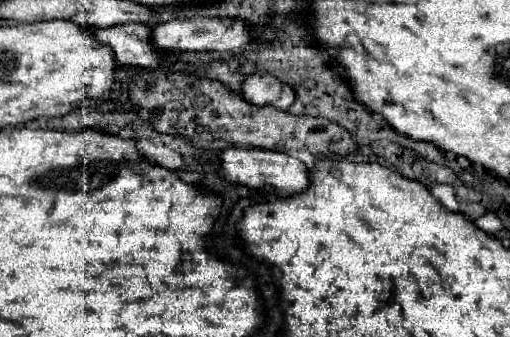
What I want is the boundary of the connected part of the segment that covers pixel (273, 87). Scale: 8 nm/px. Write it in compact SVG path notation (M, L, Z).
M257 72L257 74L249 76L243 82L241 92L243 92L243 98L251 104L259 104L259 106L271 104L271 106L279 106L279 108L291 106L291 98L295 96L291 86L279 82L277 78L273 78L267 72Z

